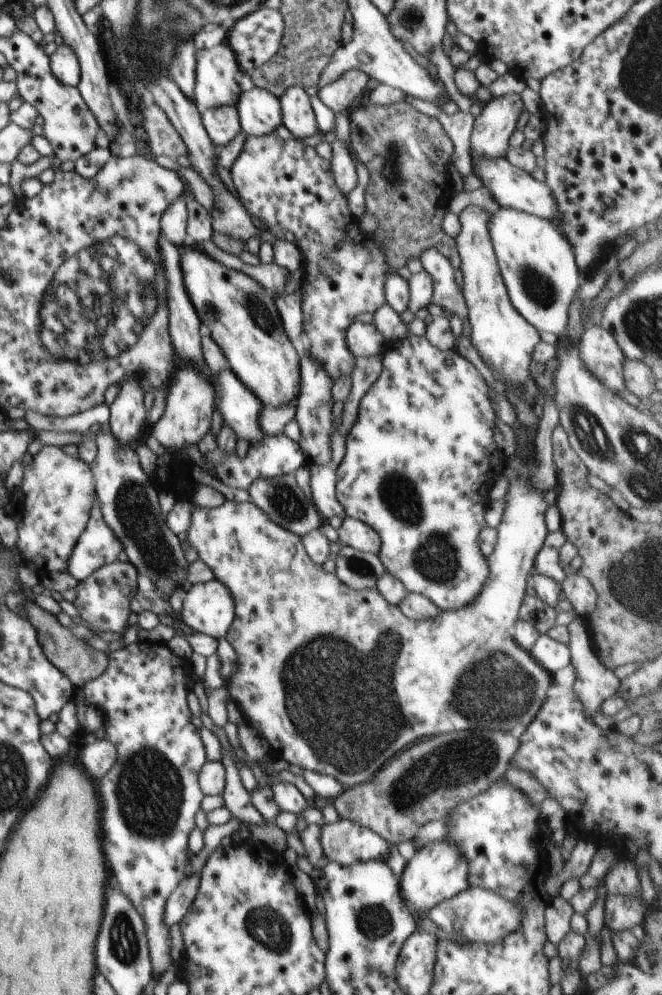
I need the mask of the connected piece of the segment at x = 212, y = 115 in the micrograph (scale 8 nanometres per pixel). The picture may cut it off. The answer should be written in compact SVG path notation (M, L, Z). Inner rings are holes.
M236 106L204 109L201 121L216 146L227 145L241 130Z

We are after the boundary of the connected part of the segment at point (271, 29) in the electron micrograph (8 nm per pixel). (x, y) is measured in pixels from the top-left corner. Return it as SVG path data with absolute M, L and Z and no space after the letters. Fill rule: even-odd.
M262 5L227 29L225 43L235 52L242 72L250 75L279 51L284 27L280 12Z

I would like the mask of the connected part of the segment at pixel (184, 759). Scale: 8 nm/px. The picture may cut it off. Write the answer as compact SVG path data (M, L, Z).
M138 641L137 643L124 646L117 651L111 652L107 655L108 664L106 670L95 679L89 680L82 688L87 706L96 706L104 712L104 726L106 730L106 739L108 739L116 747L118 758L116 764L97 782L98 794L100 794L101 818L102 818L102 844L103 852L106 854L107 866L110 866L110 872L114 876L114 886L120 888L121 893L134 905L138 914L142 917L146 925L146 936L149 946L149 955L151 960L151 976L153 979L160 978L170 968L174 969L172 965L172 954L170 953L170 929L165 925L163 916L165 915L165 906L168 897L174 889L180 884L180 881L185 877L184 869L185 862L188 861L188 836L194 830L194 816L201 808L201 802L204 794L199 785L199 772L203 766L208 762L206 758L206 751L200 739L200 731L192 722L190 718L192 713L188 707L186 697L191 691L189 680L193 677L192 665L188 658L176 656L168 647L165 642L150 642Z

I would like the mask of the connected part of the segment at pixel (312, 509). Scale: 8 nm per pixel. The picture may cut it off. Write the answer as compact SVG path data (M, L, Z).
M293 473L281 474L274 478L257 478L247 491L252 497L251 502L260 507L272 522L297 534L299 537L320 528L322 516L317 511L315 504L306 500L306 494L296 483Z

